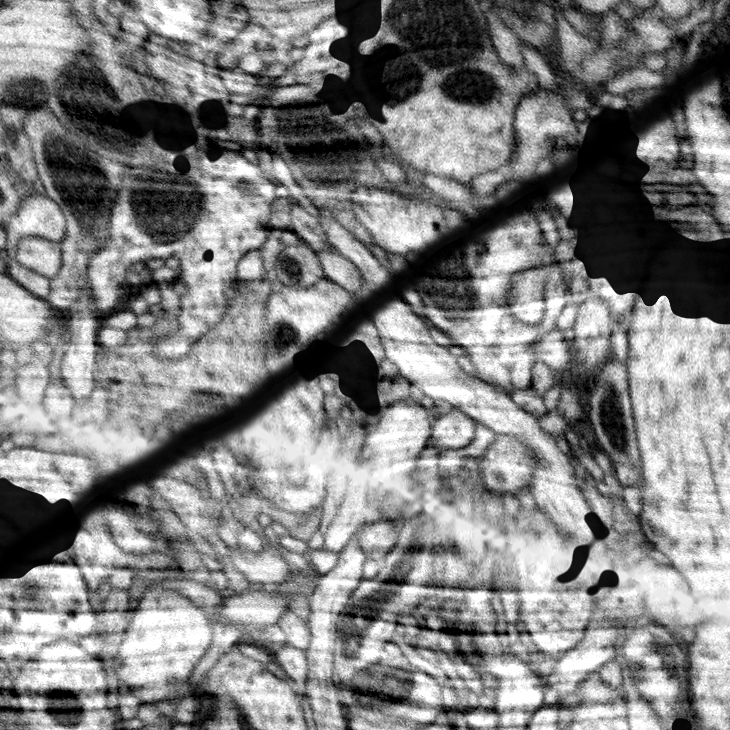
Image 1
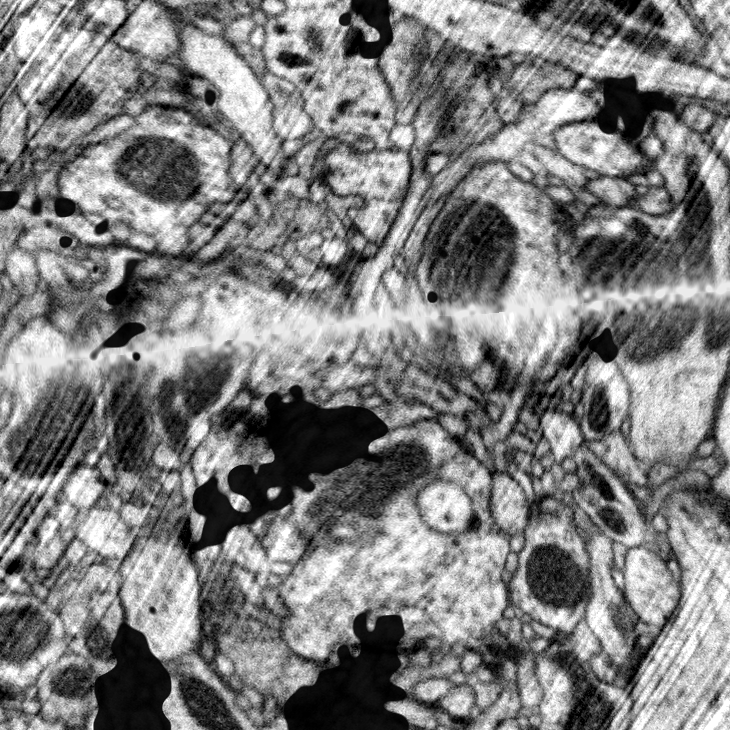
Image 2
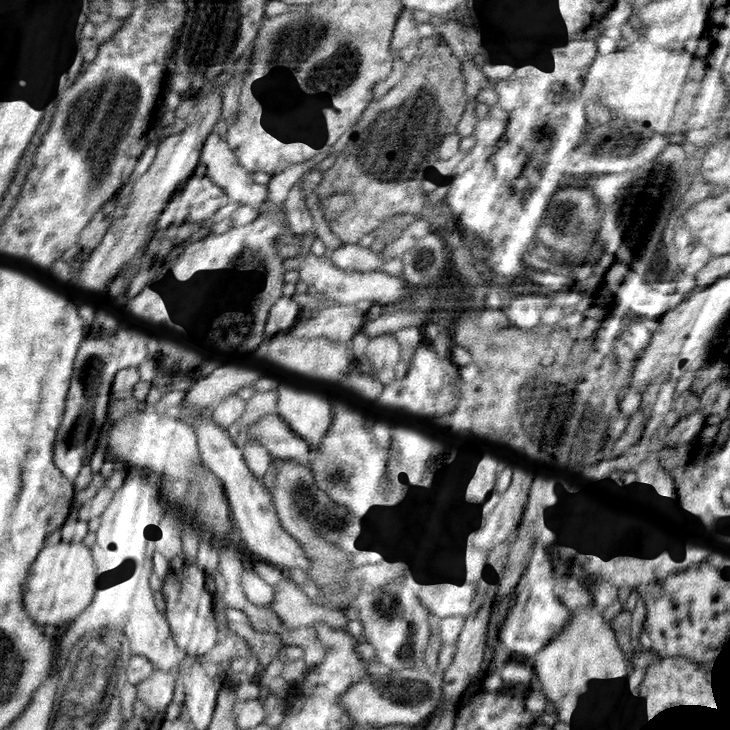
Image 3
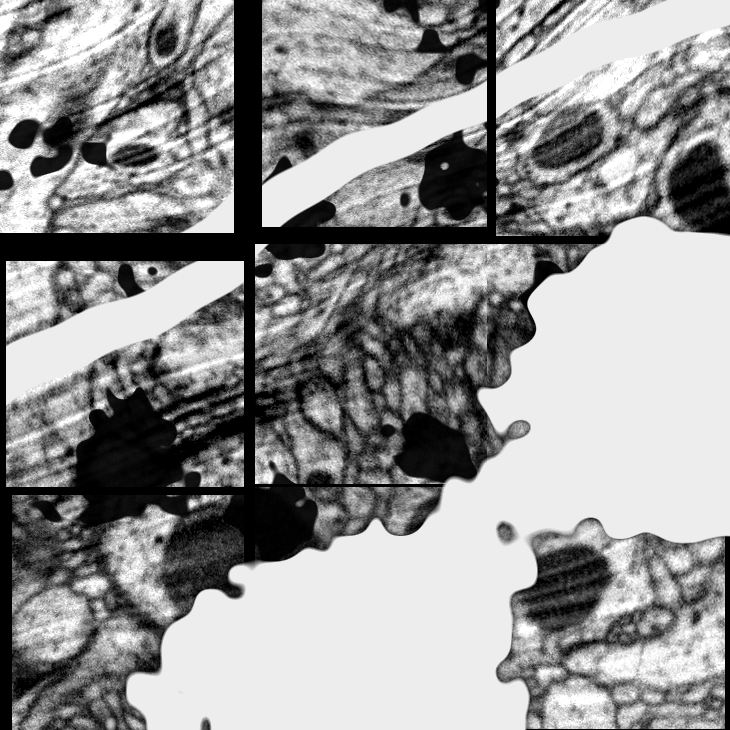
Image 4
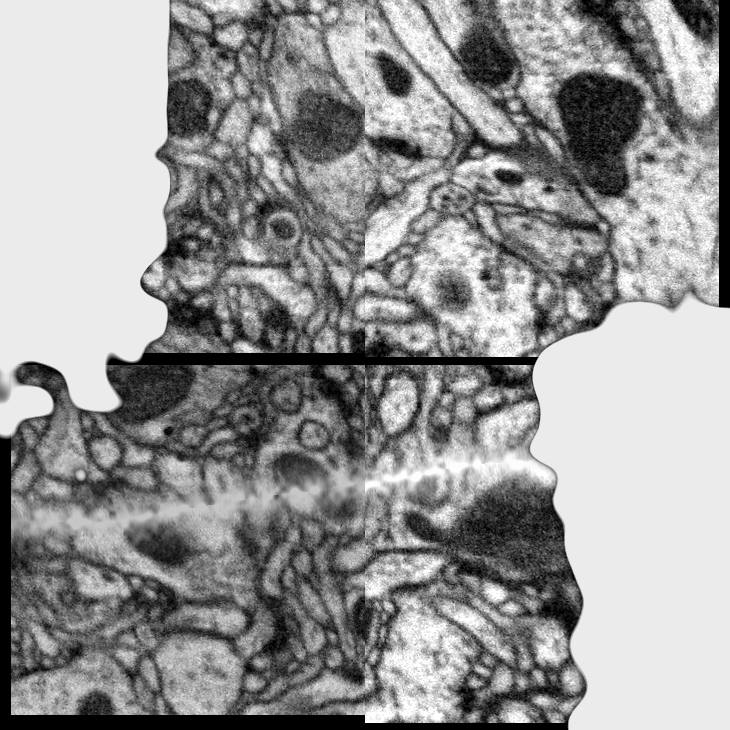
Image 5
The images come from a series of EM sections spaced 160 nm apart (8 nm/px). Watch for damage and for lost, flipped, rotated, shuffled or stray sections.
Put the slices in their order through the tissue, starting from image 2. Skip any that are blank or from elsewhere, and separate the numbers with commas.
2, 1, 3, 5, 4

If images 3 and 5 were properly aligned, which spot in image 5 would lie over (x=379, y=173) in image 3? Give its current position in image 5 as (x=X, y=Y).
(x=334, y=154)

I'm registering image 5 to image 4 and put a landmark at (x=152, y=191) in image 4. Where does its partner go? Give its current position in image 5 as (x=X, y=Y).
(x=500, y=211)

